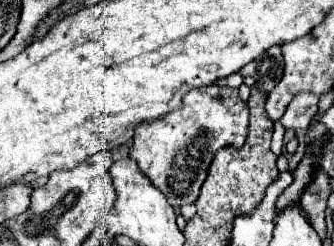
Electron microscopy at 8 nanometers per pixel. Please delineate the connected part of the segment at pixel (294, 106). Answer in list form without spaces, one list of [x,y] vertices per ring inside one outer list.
[[[303,92],[291,100],[287,106],[287,112],[281,118],[281,124],[285,130],[295,130],[295,132],[305,132],[309,130],[309,124],[313,116],[317,114],[317,96],[311,96],[311,92]]]

